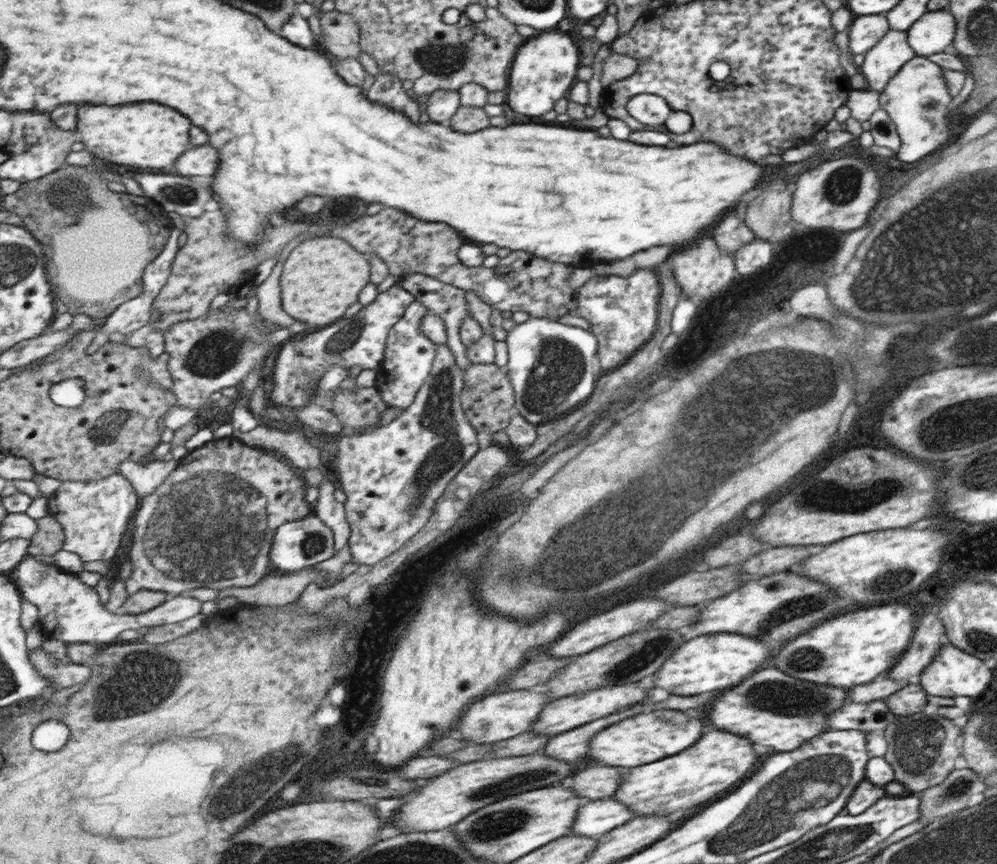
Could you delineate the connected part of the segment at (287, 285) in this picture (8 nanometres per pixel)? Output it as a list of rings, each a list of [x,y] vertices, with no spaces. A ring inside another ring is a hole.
[[[305,240],[301,246],[293,250],[289,260],[285,262],[285,272],[280,282],[283,288],[283,306],[293,318],[303,320],[319,329],[324,328],[345,316],[345,312],[357,302],[359,290],[365,284],[371,284],[370,278],[371,262],[363,254],[359,254],[347,240]]]

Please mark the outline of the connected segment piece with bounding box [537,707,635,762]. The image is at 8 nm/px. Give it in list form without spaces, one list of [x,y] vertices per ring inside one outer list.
[[[629,707],[613,714],[607,714],[606,717],[589,722],[587,725],[579,726],[578,729],[553,735],[547,740],[547,744],[537,753],[571,762],[573,758],[587,754],[587,740],[595,732],[599,732],[601,728],[607,728],[609,724],[615,724],[615,722],[627,718],[627,716],[633,716],[633,714],[635,714],[635,710]]]

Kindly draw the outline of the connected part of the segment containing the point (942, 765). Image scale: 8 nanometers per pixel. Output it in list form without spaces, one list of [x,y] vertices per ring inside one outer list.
[[[917,714],[895,716],[881,733],[887,742],[884,761],[893,768],[895,782],[901,784],[906,793],[916,794],[926,788],[938,785],[953,772],[953,762],[957,758],[955,738],[960,728],[955,728],[947,718],[927,720]]]

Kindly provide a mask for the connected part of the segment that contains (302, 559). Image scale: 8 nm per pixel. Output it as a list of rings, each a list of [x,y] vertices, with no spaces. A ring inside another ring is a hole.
[[[315,514],[308,515],[302,520],[286,522],[275,533],[275,545],[271,549],[271,562],[275,563],[278,571],[299,572],[309,566],[315,566],[319,562],[329,560],[336,550],[334,530]]]

